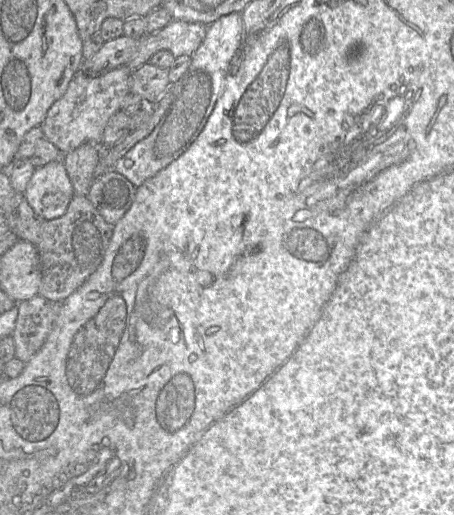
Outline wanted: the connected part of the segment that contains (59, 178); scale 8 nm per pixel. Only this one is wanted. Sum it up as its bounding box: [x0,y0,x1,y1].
[24,159,74,220]

